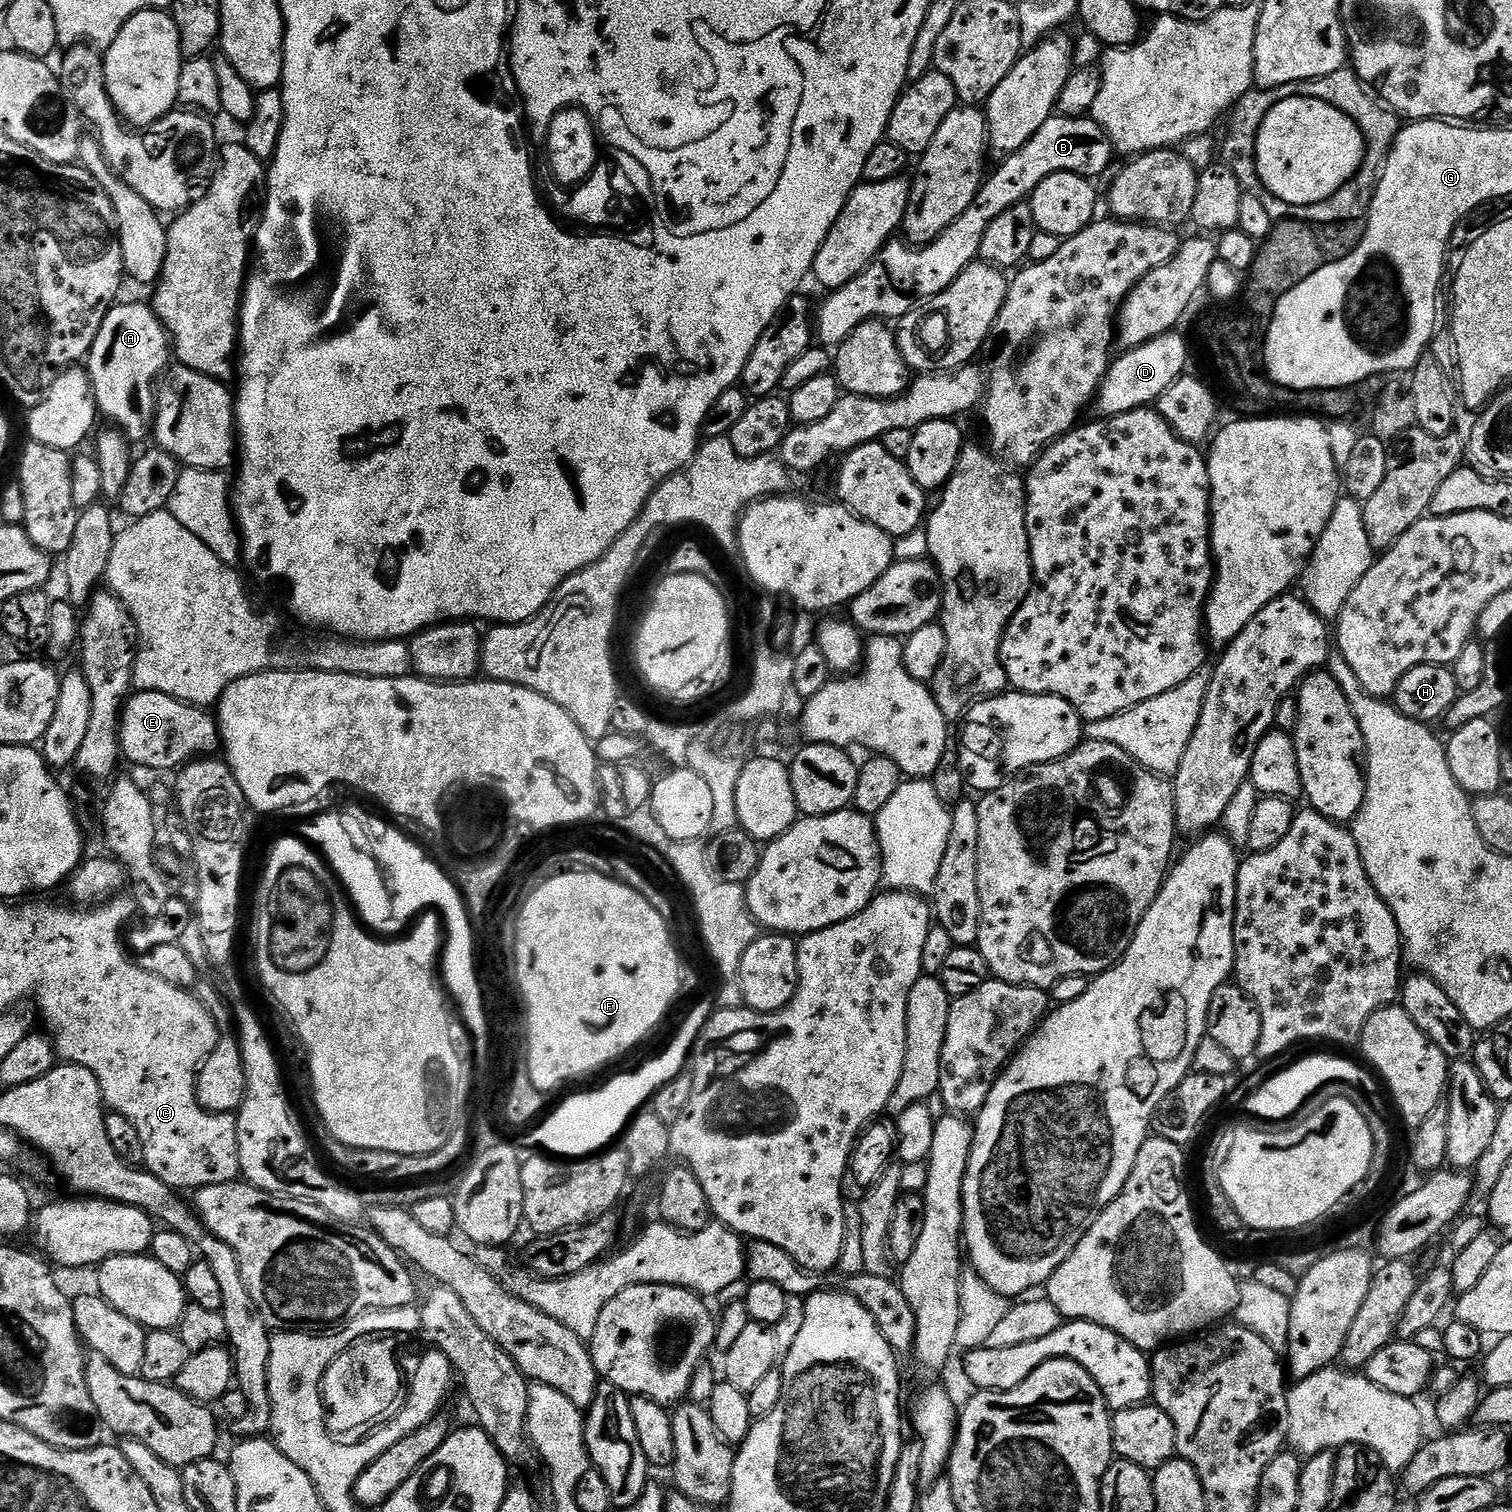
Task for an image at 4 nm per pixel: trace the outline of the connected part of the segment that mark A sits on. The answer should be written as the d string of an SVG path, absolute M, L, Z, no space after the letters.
M117 303L108 313L98 330L98 338L94 338L94 346L86 357L86 371L92 382L92 394L96 398L99 415L105 421L119 428L129 441L149 439L152 421L156 418L156 389L162 373L170 364L170 341L168 331L156 317L147 303Z

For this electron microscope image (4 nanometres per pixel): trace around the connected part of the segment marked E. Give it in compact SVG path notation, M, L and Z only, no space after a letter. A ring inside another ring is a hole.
M137 691L129 695L120 713L119 730L123 759L156 772L179 770L193 757L207 757L221 747L220 725L211 711L183 704L161 692Z

